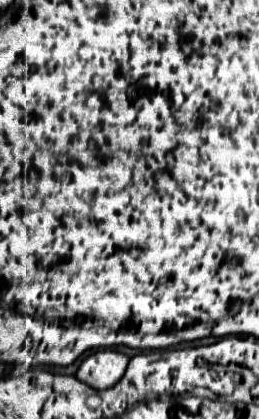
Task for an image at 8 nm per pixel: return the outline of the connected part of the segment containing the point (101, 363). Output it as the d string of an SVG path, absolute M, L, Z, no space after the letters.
M96 350L82 360L76 378L96 390L110 388L124 376L128 360L126 354L116 350Z

